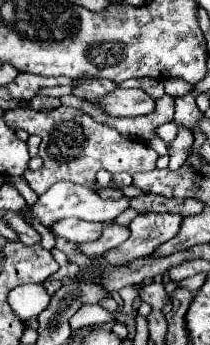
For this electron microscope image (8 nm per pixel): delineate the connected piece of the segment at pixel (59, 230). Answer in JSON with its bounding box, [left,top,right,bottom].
[49,218,103,242]

